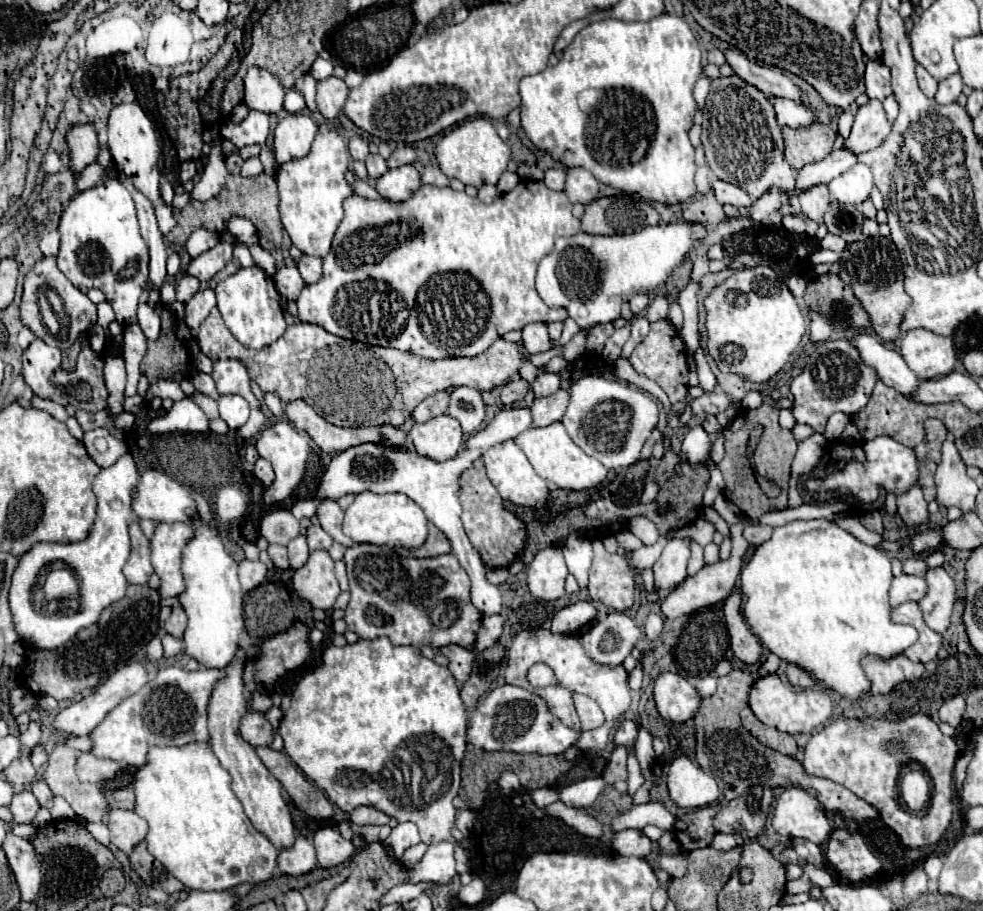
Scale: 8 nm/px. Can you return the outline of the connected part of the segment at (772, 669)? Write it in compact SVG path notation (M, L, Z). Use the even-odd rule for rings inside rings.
M770 653L768 659L764 661L764 665L758 669L758 673L754 677L762 677L762 675L768 675L768 673L776 673L780 669L780 657Z

